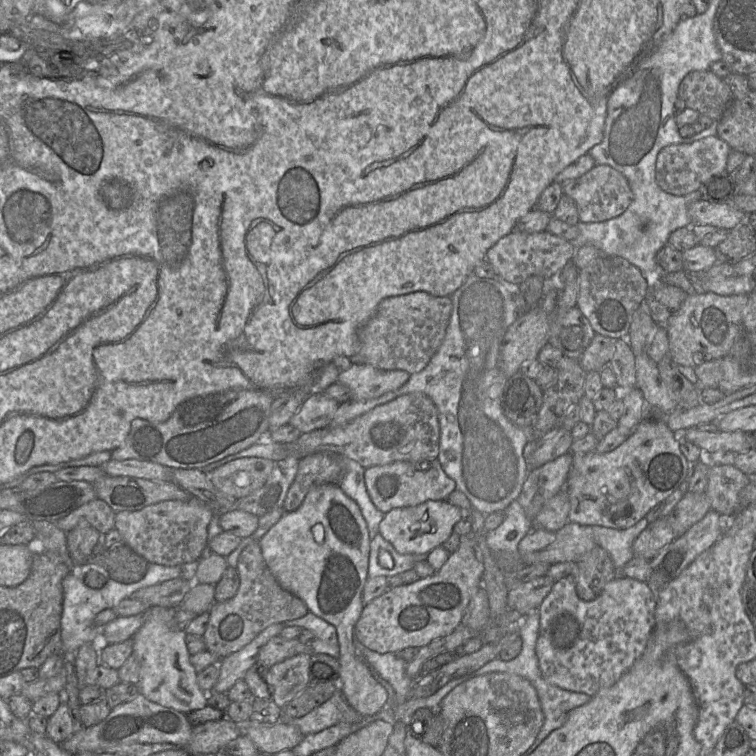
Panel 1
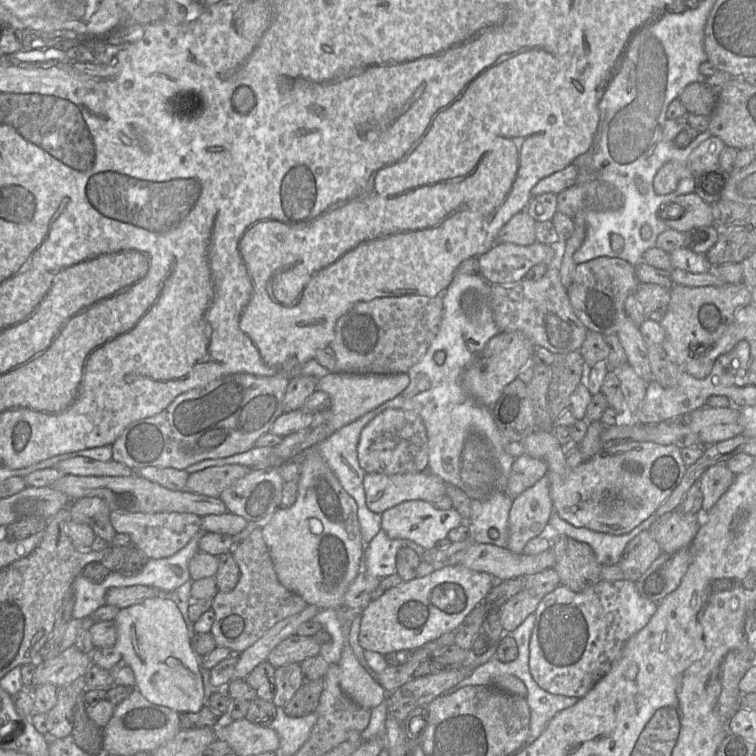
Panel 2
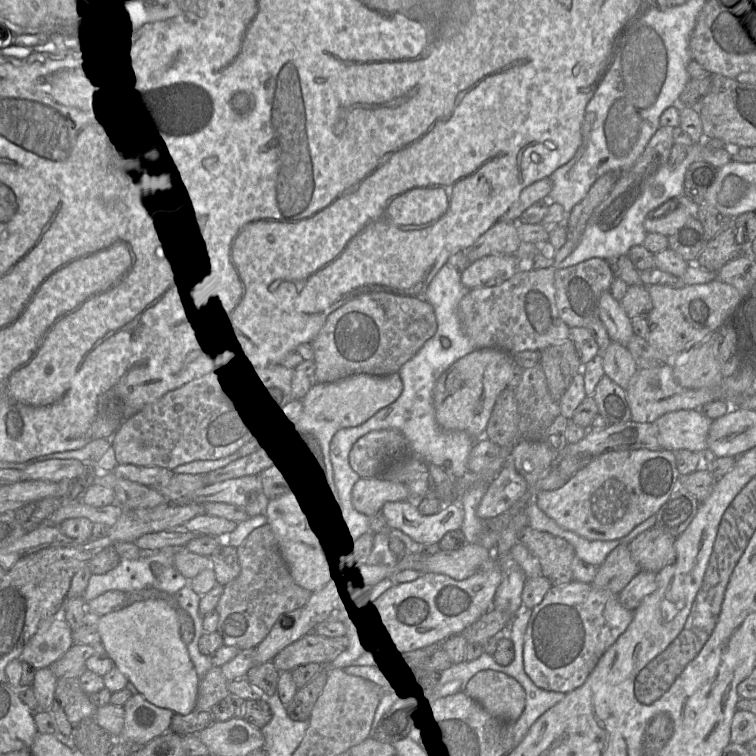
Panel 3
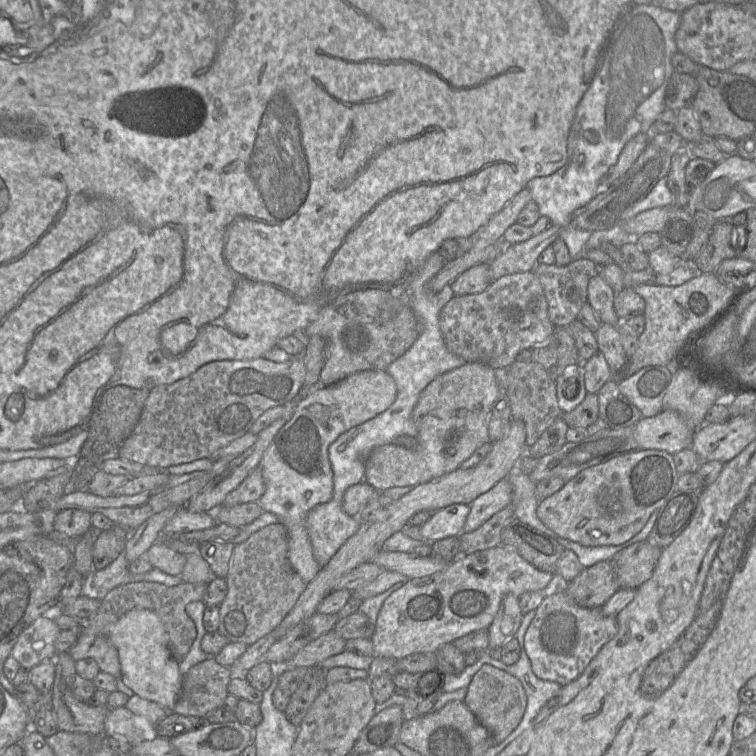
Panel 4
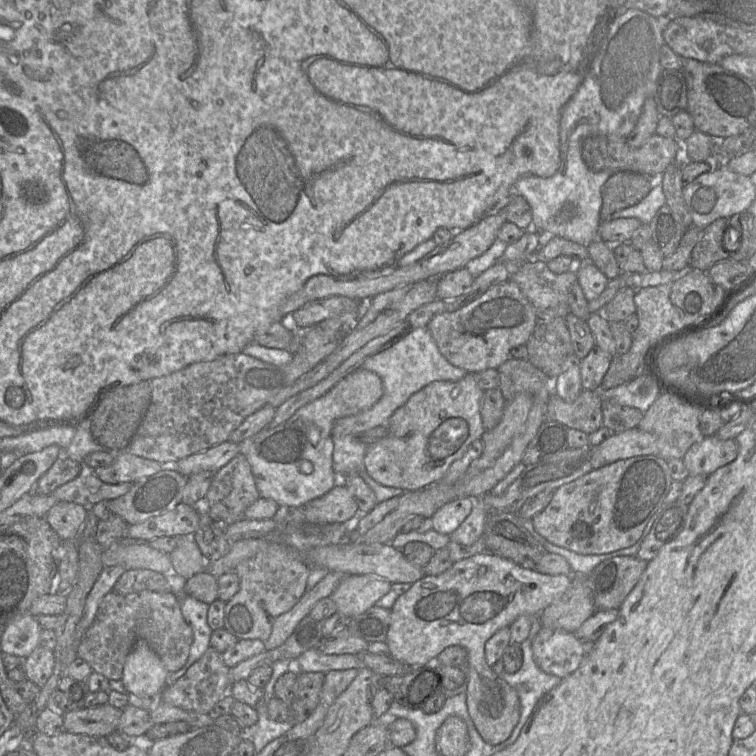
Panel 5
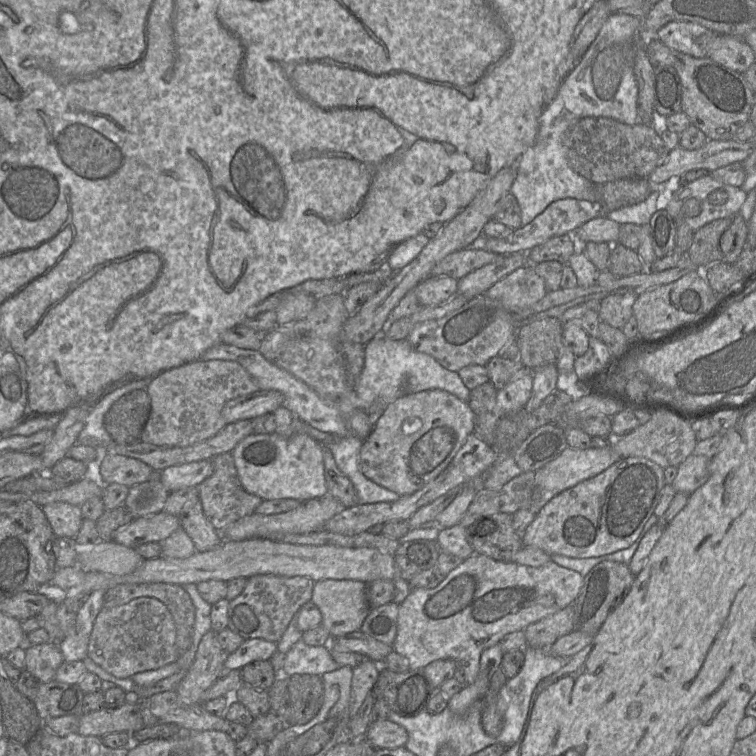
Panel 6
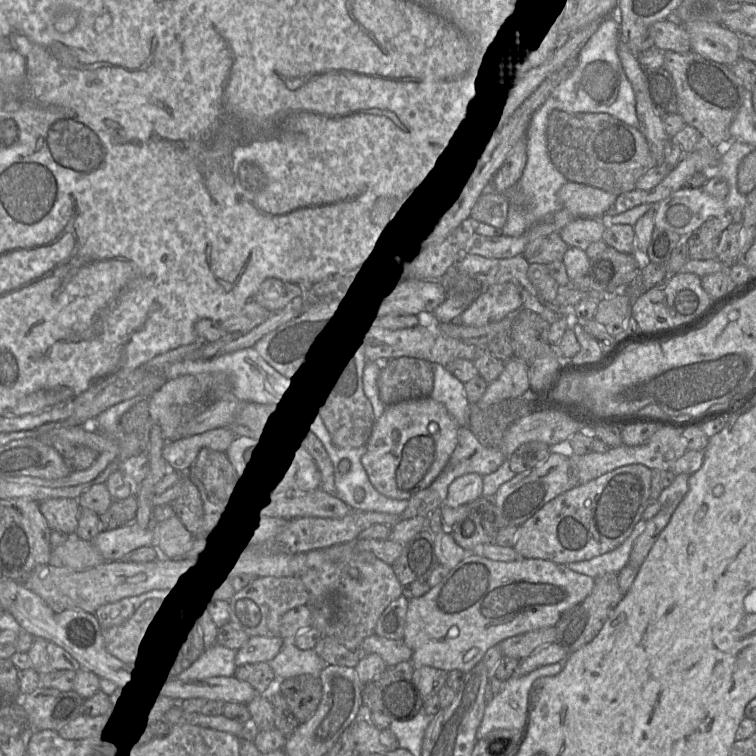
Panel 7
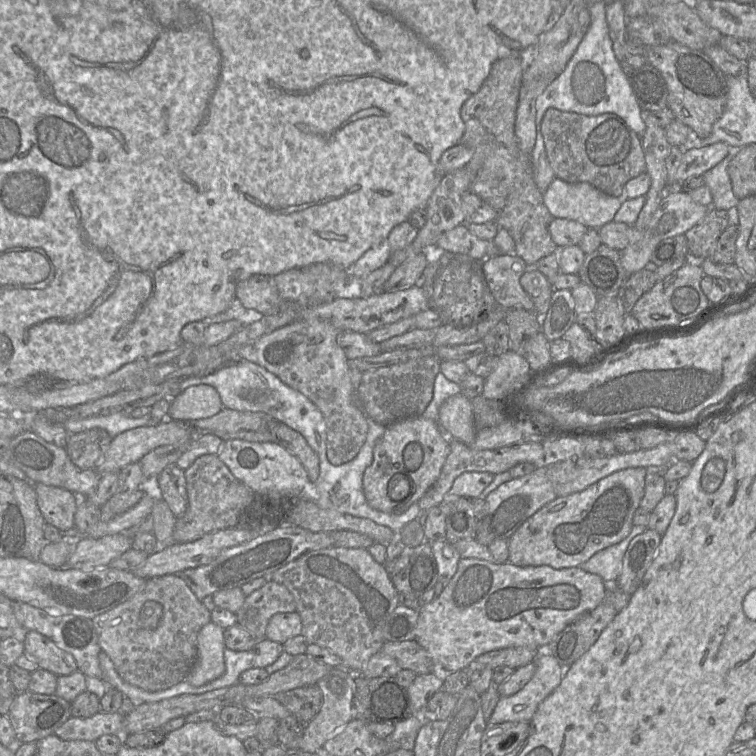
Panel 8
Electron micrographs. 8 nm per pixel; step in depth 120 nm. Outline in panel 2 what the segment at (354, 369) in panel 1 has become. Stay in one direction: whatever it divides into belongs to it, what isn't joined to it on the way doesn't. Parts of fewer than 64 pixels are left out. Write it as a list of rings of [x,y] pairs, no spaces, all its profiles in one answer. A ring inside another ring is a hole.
[[[329,372],[316,382],[316,389],[327,393],[331,400],[328,426],[334,433],[342,427],[356,421],[364,414],[377,408],[384,402],[395,398],[409,384],[407,373],[398,374],[353,374]]]

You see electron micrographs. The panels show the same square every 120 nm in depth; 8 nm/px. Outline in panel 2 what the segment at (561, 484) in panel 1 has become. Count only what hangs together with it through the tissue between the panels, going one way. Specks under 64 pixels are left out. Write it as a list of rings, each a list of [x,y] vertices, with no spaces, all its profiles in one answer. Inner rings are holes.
[[[547,475],[513,499],[506,548],[521,554],[525,544],[540,536],[554,511]]]

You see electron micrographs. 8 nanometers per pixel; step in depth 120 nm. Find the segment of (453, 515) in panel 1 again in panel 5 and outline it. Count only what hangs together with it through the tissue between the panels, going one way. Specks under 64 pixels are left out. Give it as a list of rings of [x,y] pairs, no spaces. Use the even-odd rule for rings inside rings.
[[[457,498],[439,508],[431,517],[432,529],[444,535],[453,533],[471,513],[472,498]]]

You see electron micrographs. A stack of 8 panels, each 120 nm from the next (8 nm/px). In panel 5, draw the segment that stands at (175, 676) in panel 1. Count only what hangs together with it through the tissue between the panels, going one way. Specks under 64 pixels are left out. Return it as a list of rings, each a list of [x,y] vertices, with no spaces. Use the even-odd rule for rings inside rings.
[[[139,640],[126,658],[122,683],[127,694],[160,697],[167,686],[169,672],[146,641]]]

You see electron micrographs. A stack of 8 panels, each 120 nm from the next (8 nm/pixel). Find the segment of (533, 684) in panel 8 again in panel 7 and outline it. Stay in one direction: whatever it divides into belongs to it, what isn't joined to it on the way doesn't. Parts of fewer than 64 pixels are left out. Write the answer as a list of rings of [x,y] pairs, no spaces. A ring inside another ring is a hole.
[[[558,662],[540,667],[524,676],[513,676],[504,682],[501,692],[493,700],[488,702],[485,707],[484,716],[477,730],[477,740],[482,739],[494,729],[516,729],[524,731],[527,725],[529,710],[529,693],[532,684],[539,678],[555,676],[562,671],[564,663]]]

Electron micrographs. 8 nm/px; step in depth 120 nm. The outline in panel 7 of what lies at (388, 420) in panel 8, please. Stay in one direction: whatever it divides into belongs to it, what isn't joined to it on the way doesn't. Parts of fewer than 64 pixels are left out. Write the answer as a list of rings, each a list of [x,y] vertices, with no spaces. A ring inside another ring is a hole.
[[[412,357],[391,359],[381,365],[377,380],[379,398],[389,406],[429,397],[433,382],[432,363]]]

